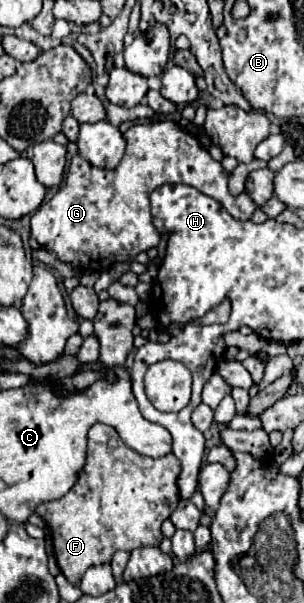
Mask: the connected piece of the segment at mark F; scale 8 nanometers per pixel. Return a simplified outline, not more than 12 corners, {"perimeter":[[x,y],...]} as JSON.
{"perimeter":[[91,426],[85,466],[37,506],[73,586],[159,546],[179,460]]}

